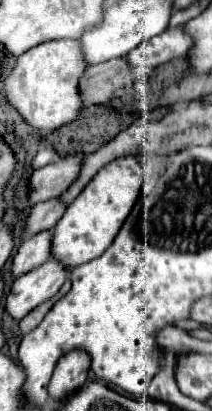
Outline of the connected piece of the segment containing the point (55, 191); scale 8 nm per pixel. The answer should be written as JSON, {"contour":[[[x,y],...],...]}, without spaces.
{"contour":[[[82,153],[64,155],[58,157],[54,163],[36,169],[30,177],[30,201],[38,203],[62,195],[78,179],[78,171],[82,171],[82,161]]]}

